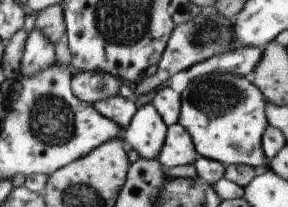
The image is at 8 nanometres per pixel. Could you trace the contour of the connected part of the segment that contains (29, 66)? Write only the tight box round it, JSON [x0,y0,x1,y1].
[19,29,55,77]

